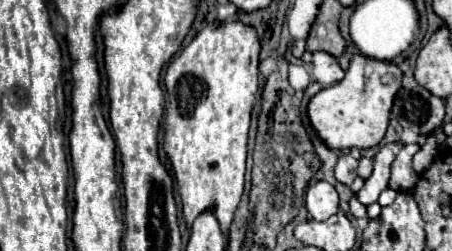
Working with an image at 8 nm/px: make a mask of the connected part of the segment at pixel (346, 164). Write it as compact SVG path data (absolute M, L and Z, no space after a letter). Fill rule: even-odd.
M341 154L339 162L335 166L335 178L341 184L351 186L351 182L357 178L357 164L359 160L353 158L351 154Z

